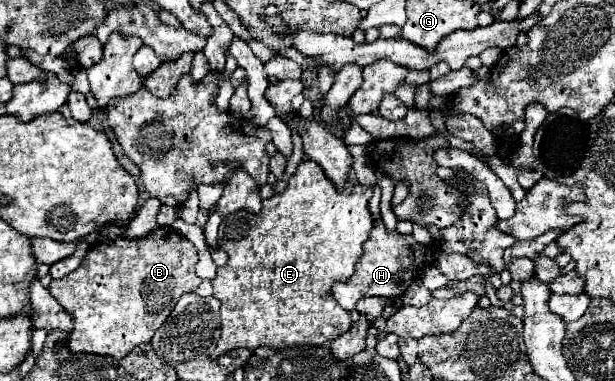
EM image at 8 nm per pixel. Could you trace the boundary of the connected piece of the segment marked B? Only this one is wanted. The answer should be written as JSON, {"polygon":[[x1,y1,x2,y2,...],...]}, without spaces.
{"polygon":[[172,228,120,242,116,246,118,252,112,254,107,241,95,244,74,272,52,280,48,286,50,294,72,312,74,328,68,336,72,352,126,356,134,346,150,342,178,298,186,292,196,292,202,282,194,272,194,264,198,262,194,244]]}

